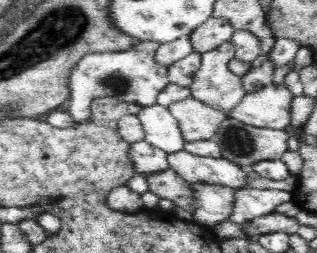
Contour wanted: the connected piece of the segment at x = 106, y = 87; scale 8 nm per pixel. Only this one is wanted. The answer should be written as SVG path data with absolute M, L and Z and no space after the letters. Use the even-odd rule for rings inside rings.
M140 41L122 52L88 53L81 57L69 77L71 93L66 104L74 123L89 123L92 104L100 97L115 97L140 106L155 105L159 93L170 83L168 67L155 59L159 46L157 41Z

